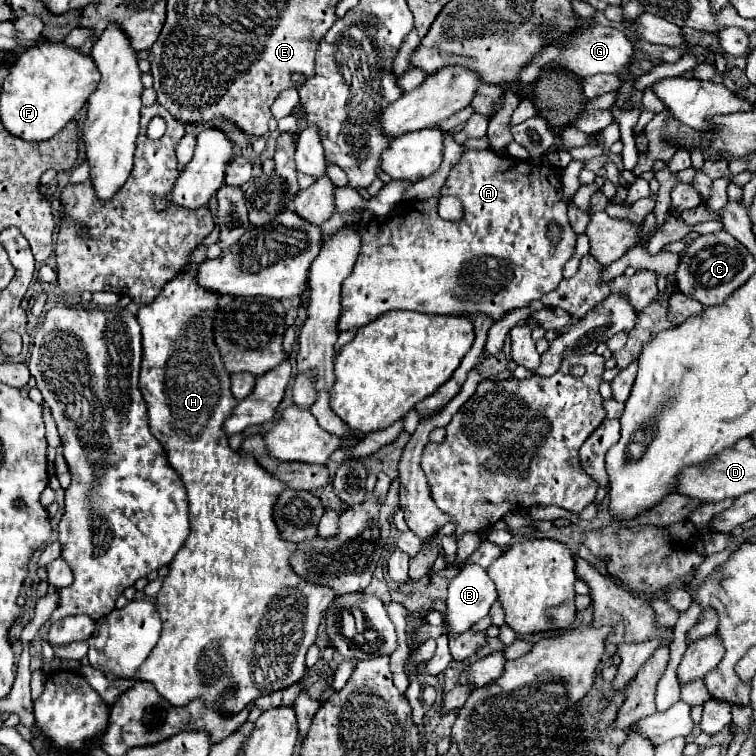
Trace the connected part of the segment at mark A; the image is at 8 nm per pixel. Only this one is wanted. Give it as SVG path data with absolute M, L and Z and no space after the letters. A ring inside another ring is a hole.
M466 150L462 154L460 162L454 164L454 168L450 170L444 186L440 188L440 196L456 196L462 202L462 206L464 206L462 220L448 222L448 220L440 218L438 216L438 198L434 196L434 198L428 198L428 200L400 202L386 216L374 216L368 226L360 226L362 250L360 250L360 256L356 260L356 266L354 266L352 274L342 284L342 318L340 318L338 330L350 330L350 328L366 326L368 322L376 320L380 314L384 314L388 310L416 310L416 312L424 312L424 314L468 314L468 316L476 316L476 314L482 312L482 314L490 316L492 320L500 320L506 312L510 312L514 308L528 306L532 300L540 300L544 294L552 292L562 282L562 278L564 278L562 276L564 264L576 252L576 232L570 228L570 224L566 220L568 202L564 198L564 184L562 184L560 174L556 172L556 168L546 166L546 164L532 164L530 160L518 160L518 158L512 158L508 154L500 156L494 150ZM550 220L558 222L564 228L556 248L550 244L550 240L546 236L546 226L548 226Z

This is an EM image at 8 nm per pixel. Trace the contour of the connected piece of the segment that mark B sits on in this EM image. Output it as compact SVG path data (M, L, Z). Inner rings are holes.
M468 564L464 568L460 568L460 572L450 580L448 584L448 620L444 622L446 632L464 632L468 630L472 624L476 624L480 618L484 618L490 612L490 606L496 602L498 594L496 594L496 586L494 582L488 578L488 572L478 566L478 564Z

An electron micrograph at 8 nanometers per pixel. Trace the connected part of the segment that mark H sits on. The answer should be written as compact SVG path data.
M180 274L180 278L174 278L172 282L164 284L164 290L148 304L140 306L138 310L138 324L142 326L142 348L144 348L144 356L142 356L142 370L140 370L140 390L144 394L146 406L148 406L148 418L150 418L150 430L152 434L162 442L162 446L168 452L168 462L180 472L182 482L186 484L188 490L188 504L190 504L190 536L184 542L184 546L178 550L178 554L174 556L174 560L170 562L170 572L164 578L164 586L156 596L156 608L160 612L162 618L162 634L158 644L154 646L152 654L146 658L144 666L140 666L138 674L134 676L134 680L146 680L152 682L156 686L156 690L174 706L184 706L188 702L192 702L194 698L202 698L204 702L216 702L224 696L226 690L236 686L236 696L226 696L224 702L220 704L222 710L226 712L236 712L242 710L246 704L252 704L258 696L282 690L286 686L292 686L294 682L298 682L306 670L304 664L304 656L308 652L308 648L316 642L316 634L318 634L318 624L326 612L326 608L330 606L330 602L334 600L334 590L328 590L326 586L320 586L316 582L308 582L306 578L300 578L300 574L296 574L290 568L288 558L296 552L296 544L292 542L284 542L276 522L274 522L274 504L276 498L280 496L280 492L284 492L288 486L284 486L274 474L268 474L268 470L264 470L254 458L252 454L244 454L240 450L232 450L228 444L228 436L224 432L224 422L232 416L232 410L236 408L236 398L230 392L230 374L228 370L224 370L224 362L220 358L220 352L216 350L216 342L212 338L212 322L216 320L218 314L218 294L212 294L210 290L204 290L204 286L200 286L196 282L196 274Z

